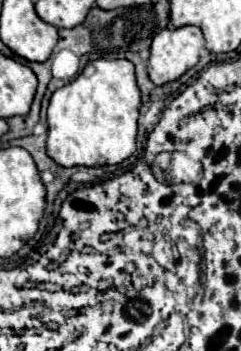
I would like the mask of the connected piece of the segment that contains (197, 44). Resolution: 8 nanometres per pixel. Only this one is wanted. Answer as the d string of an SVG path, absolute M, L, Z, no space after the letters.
M197 26L161 30L151 44L147 66L151 82L163 86L181 78L189 68L199 62L203 48L205 40Z

